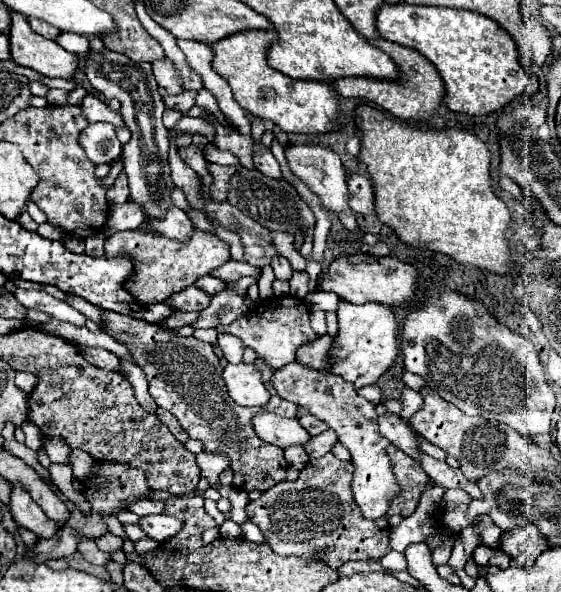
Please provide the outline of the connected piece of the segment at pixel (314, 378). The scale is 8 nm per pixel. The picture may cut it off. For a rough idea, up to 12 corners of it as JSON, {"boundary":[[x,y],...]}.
{"boundary":[[296,361],[274,371],[280,397],[336,431],[356,467],[366,519],[400,491],[374,405],[352,383]]}

